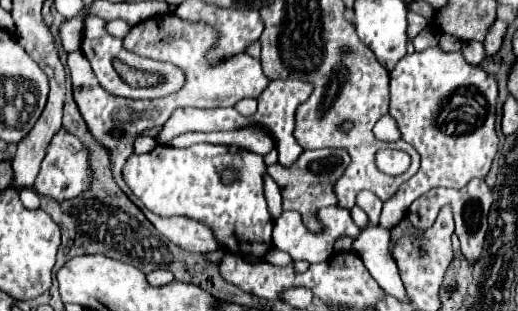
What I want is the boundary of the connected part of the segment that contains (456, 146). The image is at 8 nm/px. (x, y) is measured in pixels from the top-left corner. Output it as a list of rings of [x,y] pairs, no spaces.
[[[431,47],[421,53],[405,55],[391,71],[391,107],[389,113],[399,123],[403,141],[411,143],[421,155],[417,175],[405,181],[395,197],[383,203],[383,227],[395,227],[409,205],[433,187],[461,189],[471,179],[485,179],[497,155],[497,79],[479,65],[465,61],[461,53],[447,53]]]

